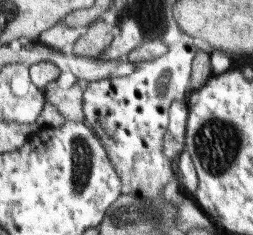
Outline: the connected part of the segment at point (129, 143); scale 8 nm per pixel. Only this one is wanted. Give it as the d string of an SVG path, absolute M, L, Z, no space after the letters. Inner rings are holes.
M159 57L143 61L143 68L138 63L139 72L143 74L137 74L135 68L125 76L82 83L84 123L107 151L107 158L121 178L121 194L133 194L135 200L155 200L163 194L165 184L171 178L177 178L171 161L163 154L162 136L168 127L168 110L179 90L169 90L169 86L165 90L163 76L179 74L179 66L169 64L167 68L167 62L157 66L155 60L159 60ZM149 74L155 74L155 82L149 82Z

